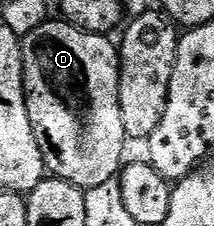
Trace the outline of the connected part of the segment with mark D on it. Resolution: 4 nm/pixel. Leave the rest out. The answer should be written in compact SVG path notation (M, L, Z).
M47 19L45 23L36 26L34 30L26 36L21 37L22 45L22 88L26 92L26 109L28 110L28 122L32 126L32 134L36 138L36 146L40 148L42 161L46 163L47 173L51 177L63 180L69 184L74 184L77 188L83 190L92 187L101 186L109 179L119 175L120 169L123 167L122 160L122 143L127 143L128 137L124 130L124 122L120 118L120 52L110 41L111 37L106 34L96 32L87 32L85 28L78 28L75 24L68 24L61 19Z

